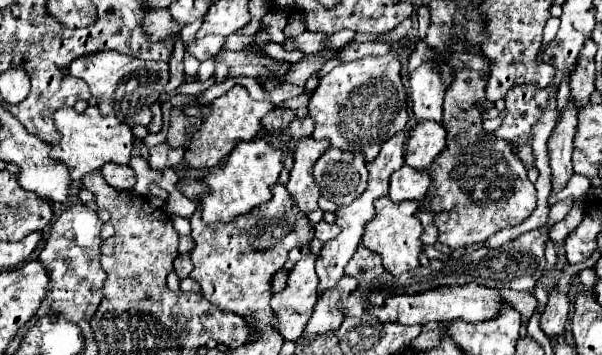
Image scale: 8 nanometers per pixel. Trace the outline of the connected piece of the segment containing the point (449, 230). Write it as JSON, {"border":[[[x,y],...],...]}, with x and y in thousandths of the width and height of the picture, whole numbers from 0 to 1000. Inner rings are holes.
{"border":[[[766,192],[752,203],[752,242],[743,242],[739,259],[733,349],[743,366],[743,411],[713,473],[719,524],[706,552],[716,558],[713,592],[723,603],[729,682],[749,704],[799,687],[822,654],[865,631],[882,608],[892,569],[889,524],[875,507],[875,473],[852,434],[852,411],[802,366],[802,315],[809,304],[796,287],[806,282],[809,225],[809,203]]]}

